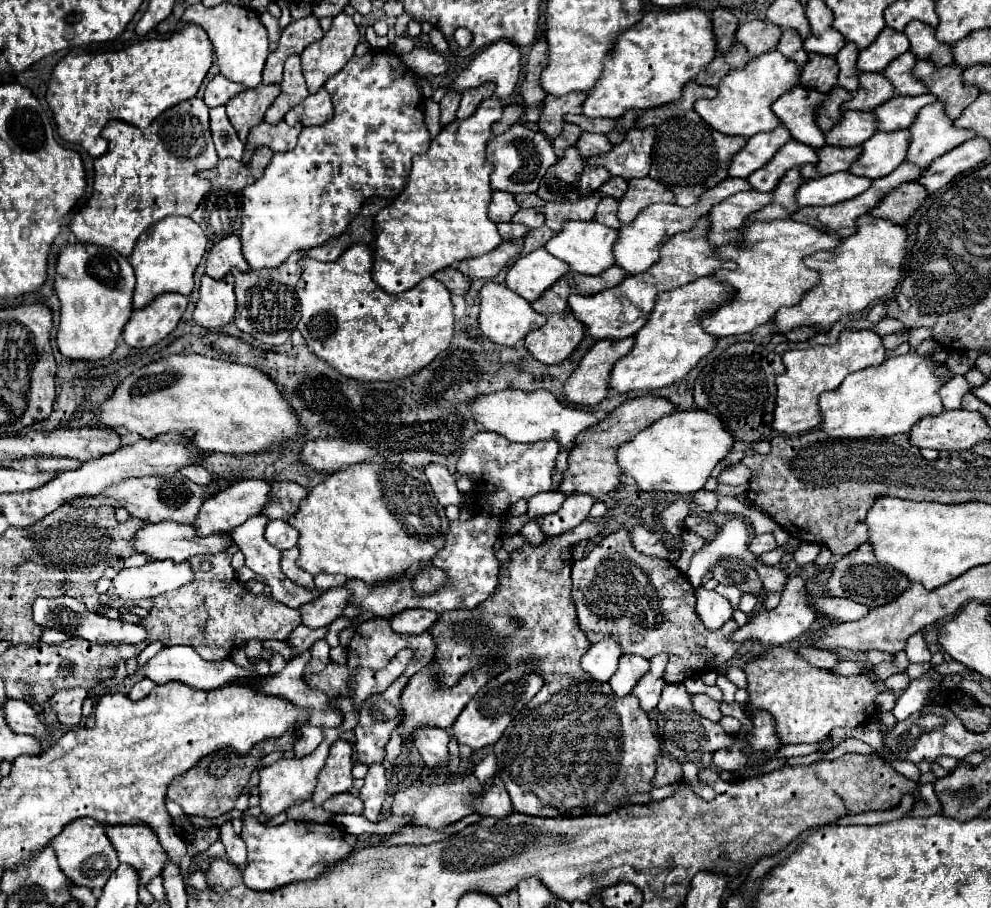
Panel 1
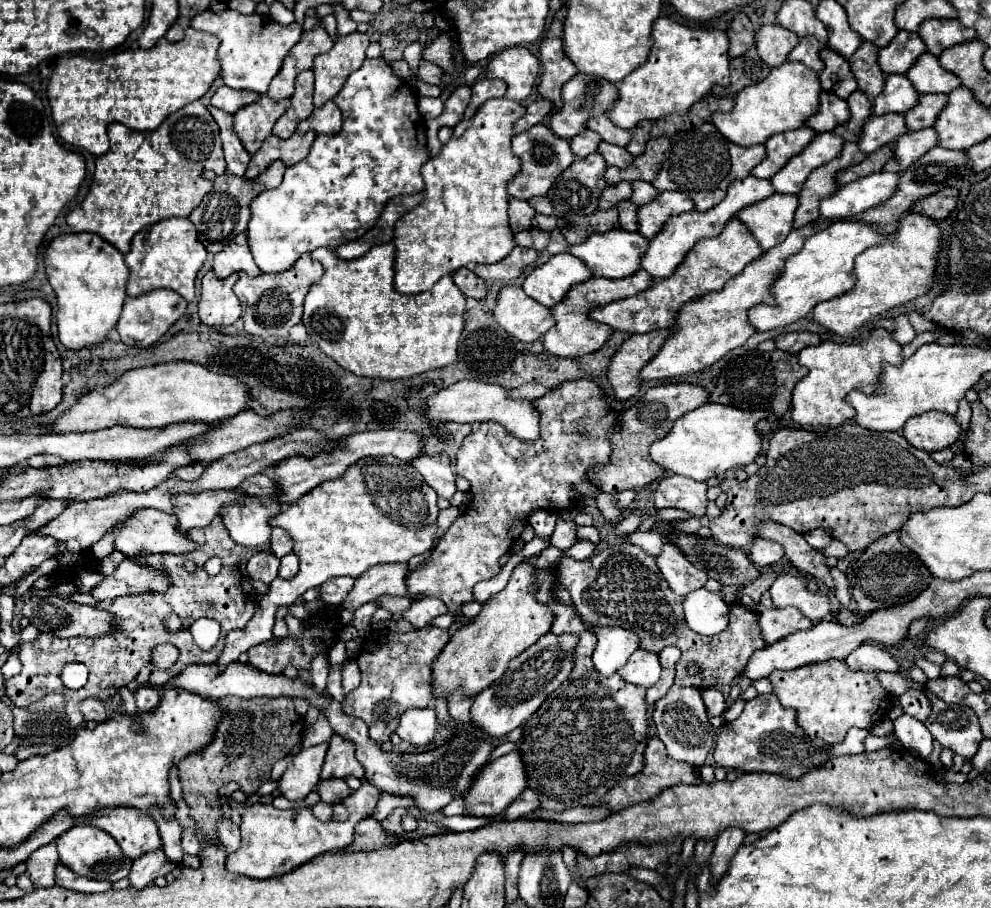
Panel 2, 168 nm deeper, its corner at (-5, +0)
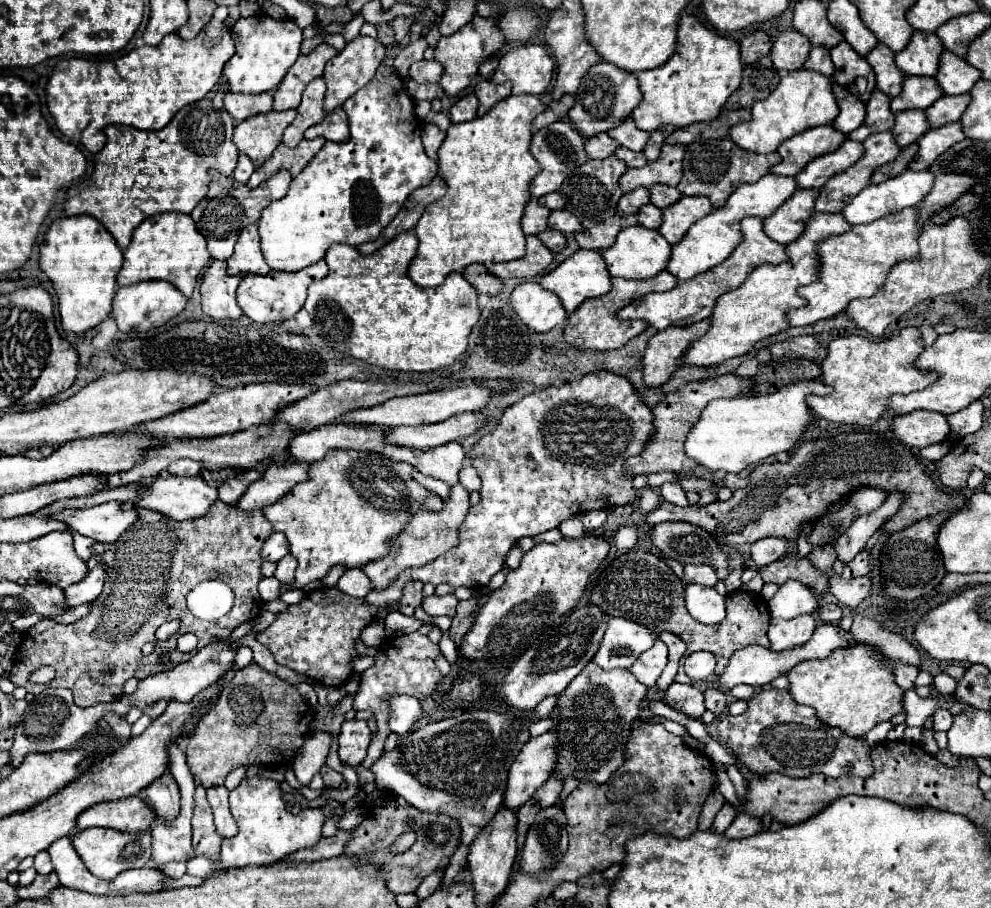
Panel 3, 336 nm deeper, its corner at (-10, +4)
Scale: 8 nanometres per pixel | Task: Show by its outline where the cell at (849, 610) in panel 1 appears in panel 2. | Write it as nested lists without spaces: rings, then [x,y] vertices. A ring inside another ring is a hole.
[[[780,574],[772,584],[772,602],[774,608],[794,606],[812,622],[820,622],[826,614],[830,614],[830,600],[824,592],[812,594],[806,588],[804,578],[794,574]]]

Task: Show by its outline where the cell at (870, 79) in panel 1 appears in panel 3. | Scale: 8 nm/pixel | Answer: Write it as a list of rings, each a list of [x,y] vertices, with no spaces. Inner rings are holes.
[[[905,76],[903,90],[899,96],[891,98],[891,112],[901,112],[909,108],[929,108],[939,96],[943,96],[937,80],[931,76]]]

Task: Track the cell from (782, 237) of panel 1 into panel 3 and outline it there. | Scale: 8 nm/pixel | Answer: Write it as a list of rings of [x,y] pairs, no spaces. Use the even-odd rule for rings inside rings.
[[[905,208],[869,224],[853,224],[849,232],[835,234],[817,242],[819,276],[813,284],[797,290],[797,294],[807,300],[807,306],[789,310],[785,314],[787,322],[791,326],[815,324],[817,320],[831,318],[843,312],[845,306],[855,298],[873,296],[883,286],[885,274],[891,270],[895,262],[915,258],[919,254],[917,232],[921,230],[921,224],[917,224],[917,214],[919,210]]]

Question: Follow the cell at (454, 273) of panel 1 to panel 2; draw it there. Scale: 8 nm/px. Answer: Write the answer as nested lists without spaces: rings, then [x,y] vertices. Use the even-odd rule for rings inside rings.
[[[468,268],[456,270],[456,272],[452,274],[452,280],[454,280],[454,284],[462,290],[464,296],[482,300],[482,298],[486,298],[486,294],[488,294],[488,284],[486,284],[482,278],[478,278],[478,276],[476,276],[472,270],[468,270]]]

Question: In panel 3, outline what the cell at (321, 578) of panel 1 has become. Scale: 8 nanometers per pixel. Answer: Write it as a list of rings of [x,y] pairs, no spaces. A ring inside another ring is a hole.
[[[345,570],[337,582],[343,594],[351,594],[353,598],[365,598],[369,592],[369,578],[363,570]]]

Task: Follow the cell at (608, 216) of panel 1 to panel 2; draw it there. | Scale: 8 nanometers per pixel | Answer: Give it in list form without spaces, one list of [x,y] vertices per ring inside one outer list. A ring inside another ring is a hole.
[[[630,200],[620,202],[618,206],[618,214],[620,214],[620,228],[628,230],[628,232],[638,232],[638,218],[636,218],[636,210],[638,206],[632,204]]]

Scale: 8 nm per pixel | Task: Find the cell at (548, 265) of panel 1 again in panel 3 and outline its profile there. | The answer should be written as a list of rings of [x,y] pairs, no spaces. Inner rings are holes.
[[[577,250],[567,260],[563,260],[555,270],[543,274],[539,278],[539,286],[557,294],[561,298],[563,308],[571,314],[583,300],[593,296],[603,296],[611,290],[609,272],[605,270],[605,262],[601,262],[601,254],[595,250]]]

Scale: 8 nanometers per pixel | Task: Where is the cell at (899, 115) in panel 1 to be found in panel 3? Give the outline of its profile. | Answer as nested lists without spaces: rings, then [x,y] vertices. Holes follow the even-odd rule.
[[[969,94],[961,96],[941,96],[933,106],[925,110],[931,128],[943,126],[947,122],[957,122],[969,104]]]

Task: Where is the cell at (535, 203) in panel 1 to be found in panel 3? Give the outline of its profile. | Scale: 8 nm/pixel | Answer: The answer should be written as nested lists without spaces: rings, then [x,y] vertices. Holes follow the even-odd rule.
[[[551,192],[547,196],[541,196],[541,198],[537,198],[537,202],[541,202],[543,206],[547,206],[549,210],[559,210],[559,208],[565,206],[565,200],[561,198],[559,192]]]

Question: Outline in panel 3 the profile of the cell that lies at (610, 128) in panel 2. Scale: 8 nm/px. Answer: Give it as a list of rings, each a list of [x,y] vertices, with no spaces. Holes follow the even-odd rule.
[[[631,116],[625,118],[623,122],[619,122],[619,126],[611,128],[607,134],[609,134],[611,138],[615,138],[621,146],[625,146],[625,148],[629,148],[629,150],[635,150],[635,152],[643,150],[645,142],[647,142],[647,138],[649,138],[647,132],[643,132],[643,130],[639,130],[639,128],[635,126],[635,122],[633,122]]]

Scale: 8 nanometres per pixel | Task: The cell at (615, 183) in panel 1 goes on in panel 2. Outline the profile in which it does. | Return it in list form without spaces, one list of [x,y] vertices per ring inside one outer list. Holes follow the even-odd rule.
[[[636,180],[636,182],[632,182],[632,202],[636,204],[636,206],[644,206],[644,202],[652,202],[652,198],[656,198],[656,194],[660,194],[652,184],[648,184],[648,182],[640,182],[640,180]]]

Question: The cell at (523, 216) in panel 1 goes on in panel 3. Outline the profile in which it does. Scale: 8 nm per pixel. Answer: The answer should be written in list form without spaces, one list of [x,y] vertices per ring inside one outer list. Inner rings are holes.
[[[553,210],[549,214],[549,228],[559,230],[563,234],[567,234],[567,232],[575,234],[577,230],[581,230],[581,224],[571,212],[567,212],[567,210]]]

